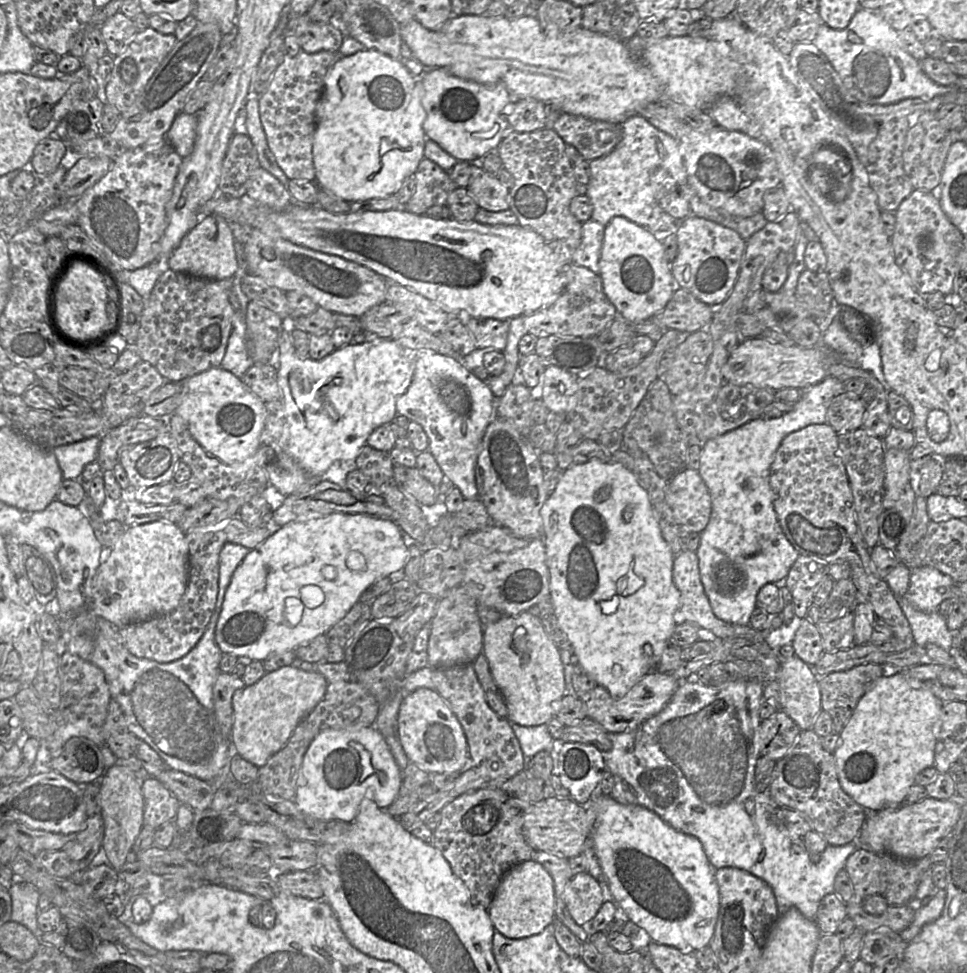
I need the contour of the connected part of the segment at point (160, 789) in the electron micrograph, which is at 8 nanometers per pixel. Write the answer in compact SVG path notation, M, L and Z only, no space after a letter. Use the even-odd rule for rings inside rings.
M148 776L142 783L142 793L145 801L144 825L158 828L175 819L181 803L158 779Z

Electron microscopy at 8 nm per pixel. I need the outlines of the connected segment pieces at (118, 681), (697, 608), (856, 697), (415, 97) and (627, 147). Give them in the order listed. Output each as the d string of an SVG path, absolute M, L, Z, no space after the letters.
M236 543L223 545L215 609L202 637L185 656L163 663L139 658L128 651L117 628L103 617L97 618L95 636L75 635L65 643L69 652L103 670L111 698L121 705L127 726L136 737L148 743L167 767L205 781L213 781L221 773L233 752L231 738L222 734L214 714L213 686L223 653L215 641L215 628L233 572L249 551Z
M683 549L675 555L672 571L673 582L680 592L680 601L678 608L678 620L696 623L706 635L715 636L716 638L726 639L732 637L742 637L750 640L753 645L759 648L759 656L770 654L773 650L765 642L762 631L757 631L750 625L738 625L725 622L717 618L711 608L709 599L705 593L701 582L698 556L696 552Z
M867 663L857 665L849 670L831 672L819 677L822 710L831 715L835 733L840 735L861 697L883 674L884 665Z
M367 49L340 57L326 77L324 91L316 107L313 161L319 187L348 203L395 195L403 182L414 176L424 158L423 95L421 80L412 76L400 60Z
M634 116L621 126L623 138L617 148L604 157L589 161L591 179L586 195L593 205L593 220L606 226L613 217L621 216L646 228L660 239L663 234L675 232L681 220L675 220L660 207L657 194L665 184L677 183L685 193L690 214L733 229L745 241L768 223L762 213L737 217L702 202L688 185L679 142L650 124L646 118Z

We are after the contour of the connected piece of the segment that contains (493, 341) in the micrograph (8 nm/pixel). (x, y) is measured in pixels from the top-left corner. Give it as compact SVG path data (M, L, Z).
M465 319L466 327L472 332L477 349L493 348L503 351L508 338L510 320Z

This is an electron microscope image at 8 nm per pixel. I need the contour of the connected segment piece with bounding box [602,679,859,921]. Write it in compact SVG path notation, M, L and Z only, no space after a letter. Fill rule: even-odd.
M735 679L725 682L719 686L709 686L699 681L690 682L688 680L680 681L675 693L666 706L656 715L644 721L636 729L623 733L610 733L613 743L612 749L604 754L606 770L610 771L615 779L615 785L611 797L618 803L625 805L639 805L645 807L658 816L674 829L699 839L705 854L715 869L724 867L735 867L743 869L754 876L767 882L772 888L779 916L786 913L791 907L797 908L807 919L816 921L816 914L821 900L826 895L833 893L836 875L840 870L845 869L848 857L859 847L857 841L852 841L845 845L828 845L821 854L820 861L814 863L805 848L801 837L791 836L791 834L782 828L775 820L774 804L768 793L759 792L755 787L755 768L756 763L761 756L760 753L760 726L762 718L760 716L760 706L762 700L765 700L763 683L755 680Z

